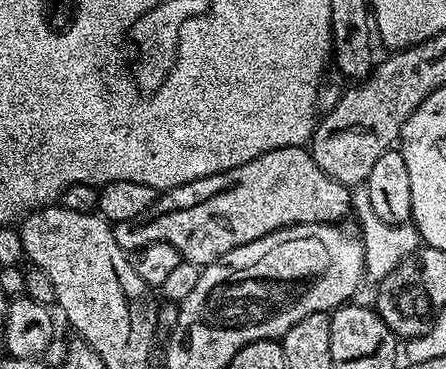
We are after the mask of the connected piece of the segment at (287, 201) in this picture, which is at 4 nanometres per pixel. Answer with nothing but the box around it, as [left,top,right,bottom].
[113,145,353,267]

